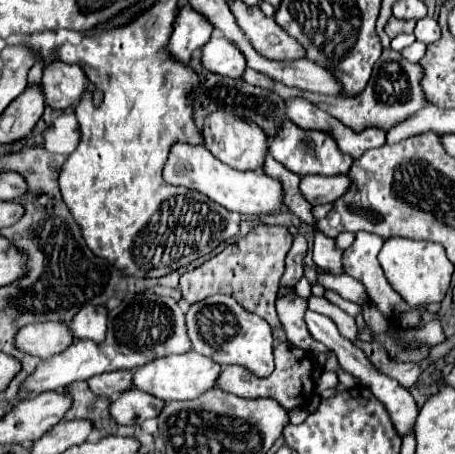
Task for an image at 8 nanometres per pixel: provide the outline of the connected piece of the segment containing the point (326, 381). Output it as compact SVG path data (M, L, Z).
M323 371L316 388L318 388L318 392L322 392L326 388L336 388L336 384L338 384L338 374L332 371Z

